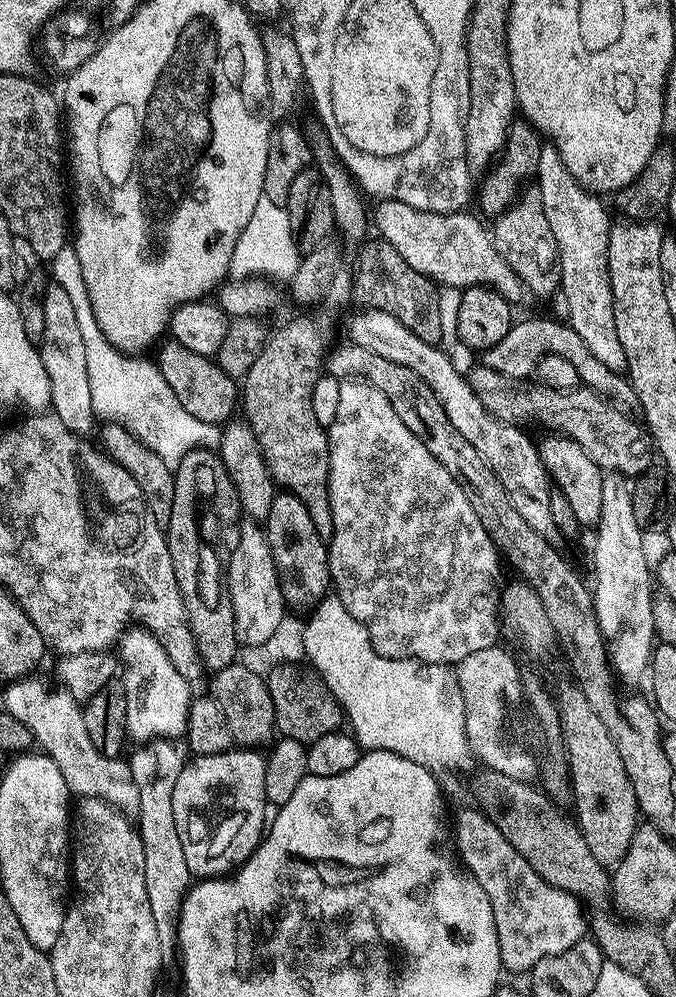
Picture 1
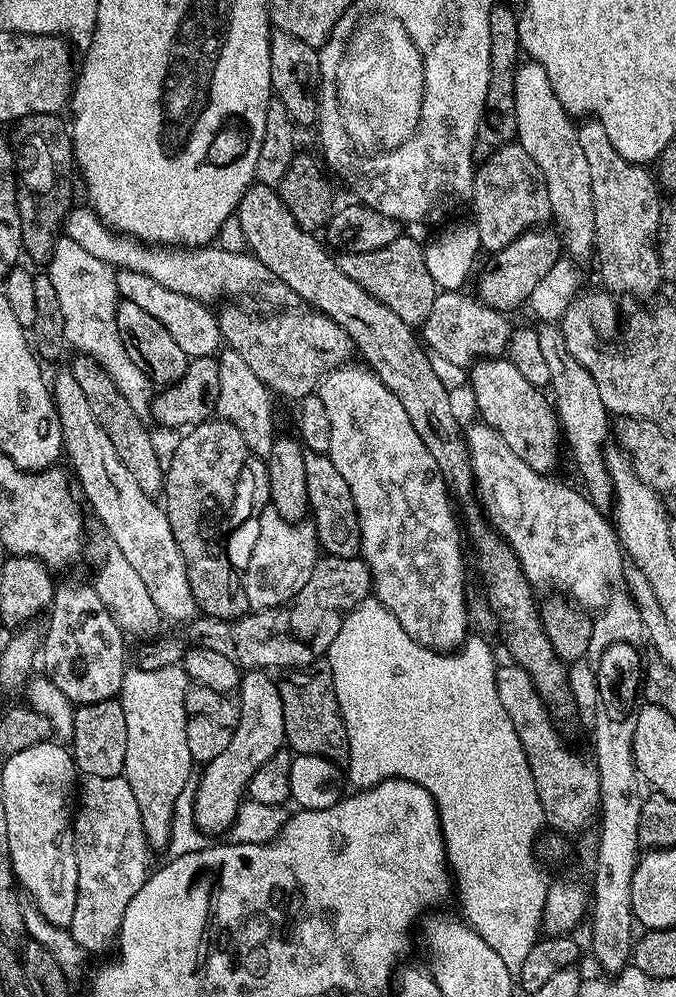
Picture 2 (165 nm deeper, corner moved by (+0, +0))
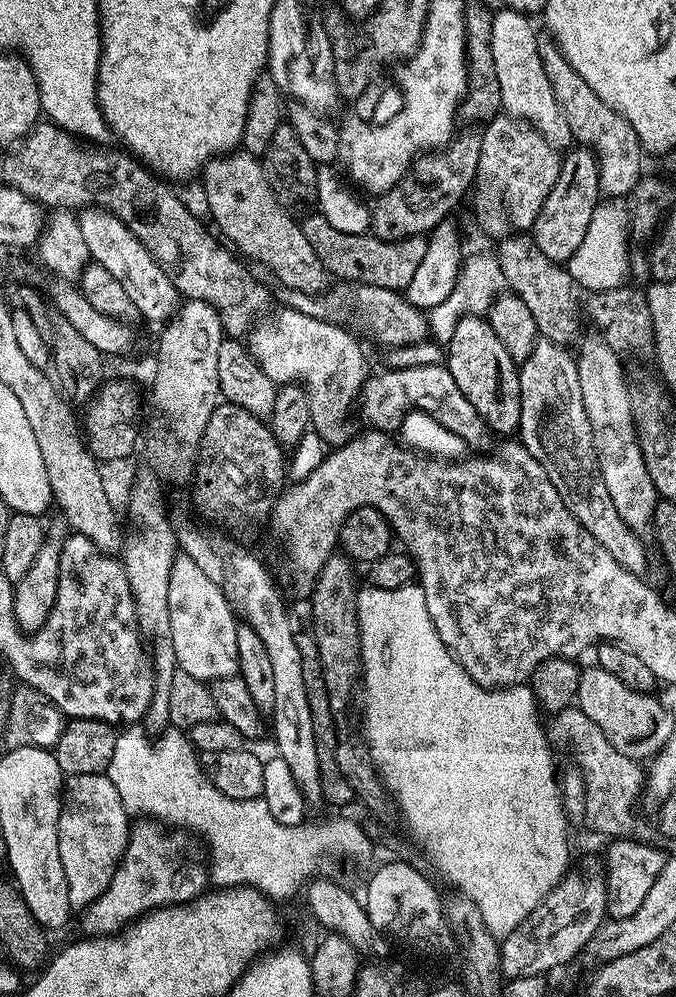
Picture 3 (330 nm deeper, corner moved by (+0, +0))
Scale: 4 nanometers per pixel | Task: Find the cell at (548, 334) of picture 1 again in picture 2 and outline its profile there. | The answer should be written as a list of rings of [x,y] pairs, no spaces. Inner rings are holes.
[[[464,290],[437,291],[434,307],[422,325],[422,340],[435,355],[454,362],[454,366],[468,370],[478,360],[503,357],[512,341],[514,324],[508,321],[509,317],[505,313],[496,311],[475,295],[467,296],[466,293]]]

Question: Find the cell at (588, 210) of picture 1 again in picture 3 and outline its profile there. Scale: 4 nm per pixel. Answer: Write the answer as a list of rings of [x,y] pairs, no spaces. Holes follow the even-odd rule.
[[[509,8],[497,11],[492,17],[490,54],[494,54],[494,74],[498,74],[498,90],[502,90],[502,108],[507,115],[536,128],[550,146],[567,150],[574,144],[572,131],[562,106],[558,106],[558,98],[554,98],[554,90],[550,90],[550,78],[546,78],[546,70],[542,70],[542,58],[538,58],[538,32],[528,20],[531,19],[525,13]]]

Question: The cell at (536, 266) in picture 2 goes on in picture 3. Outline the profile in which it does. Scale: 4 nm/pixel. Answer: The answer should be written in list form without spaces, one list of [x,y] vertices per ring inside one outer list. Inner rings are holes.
[[[573,146],[563,153],[558,182],[554,182],[550,194],[546,194],[546,202],[542,202],[542,210],[538,210],[538,218],[533,222],[530,235],[532,241],[546,254],[546,258],[557,262],[567,262],[574,250],[582,243],[586,235],[594,208],[602,199],[598,182],[598,162],[591,148]]]

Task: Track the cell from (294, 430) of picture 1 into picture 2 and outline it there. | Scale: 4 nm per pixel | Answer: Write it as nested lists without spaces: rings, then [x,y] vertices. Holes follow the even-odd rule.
[[[306,455],[306,484],[310,518],[316,525],[319,547],[334,558],[359,557],[360,512],[354,504],[354,494],[350,494],[350,486],[346,486],[346,478],[338,474],[334,462],[328,455]]]

